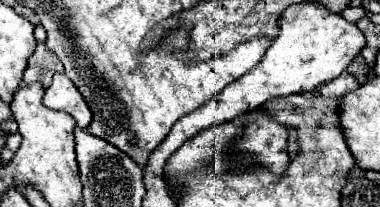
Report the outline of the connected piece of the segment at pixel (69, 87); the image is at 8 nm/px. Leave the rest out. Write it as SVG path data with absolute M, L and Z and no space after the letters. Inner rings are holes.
M54 74L54 80L44 94L44 106L50 110L62 110L70 114L82 130L92 120L92 112L88 104L80 96L80 92L76 92L76 86L72 84L72 80L68 80L68 76L64 74Z

